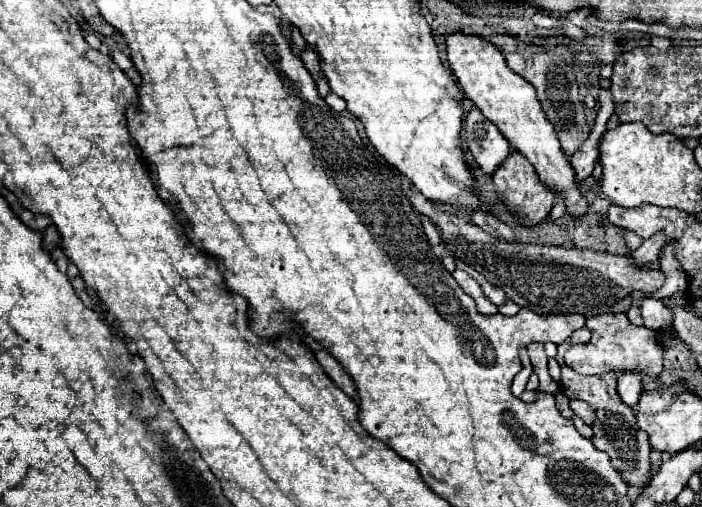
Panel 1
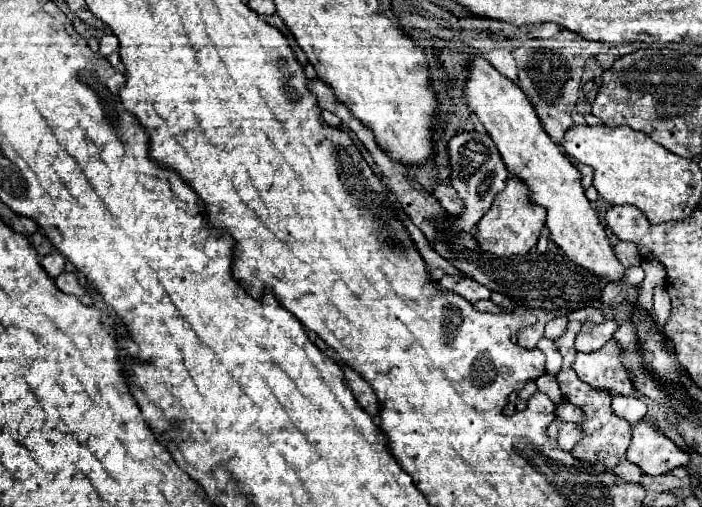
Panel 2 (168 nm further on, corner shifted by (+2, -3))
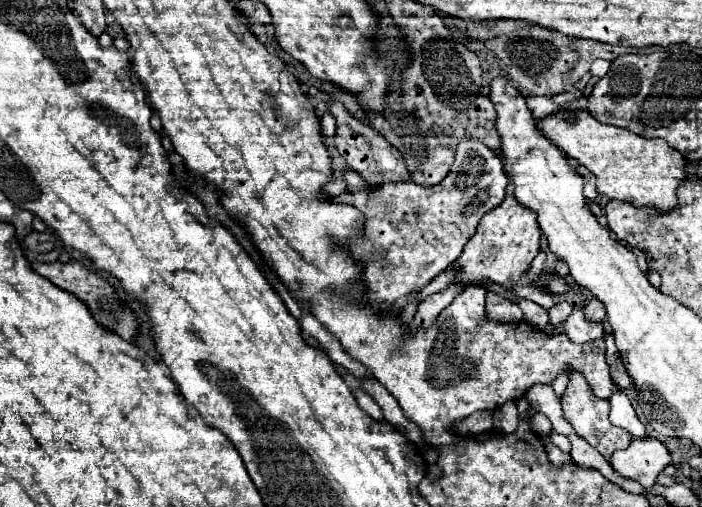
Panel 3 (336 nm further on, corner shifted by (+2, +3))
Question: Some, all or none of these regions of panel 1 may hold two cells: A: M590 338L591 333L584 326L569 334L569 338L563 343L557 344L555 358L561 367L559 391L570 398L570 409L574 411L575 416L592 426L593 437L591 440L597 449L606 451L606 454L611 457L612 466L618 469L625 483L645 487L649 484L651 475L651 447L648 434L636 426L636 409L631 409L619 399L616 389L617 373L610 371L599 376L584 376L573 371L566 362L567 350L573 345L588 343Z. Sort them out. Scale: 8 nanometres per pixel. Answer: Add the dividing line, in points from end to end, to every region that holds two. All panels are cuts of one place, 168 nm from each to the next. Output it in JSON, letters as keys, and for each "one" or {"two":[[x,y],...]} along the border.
{"A":{"two":[[571,400],[581,399],[591,406],[594,412],[592,425]]}}

